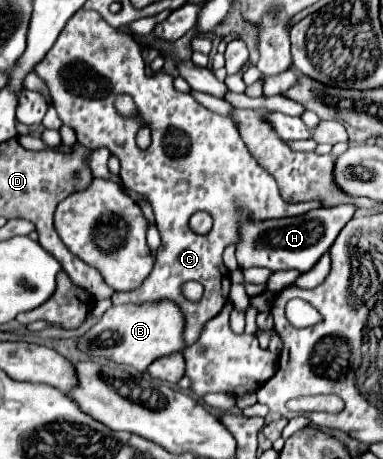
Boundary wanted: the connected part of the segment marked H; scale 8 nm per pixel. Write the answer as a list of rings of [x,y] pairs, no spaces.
[[[341,204],[341,206],[309,210],[307,214],[295,218],[241,224],[241,242],[237,244],[237,264],[241,270],[251,266],[263,266],[273,272],[291,270],[291,268],[299,272],[307,272],[331,248],[339,230],[353,218],[355,210],[357,210],[355,204]]]

